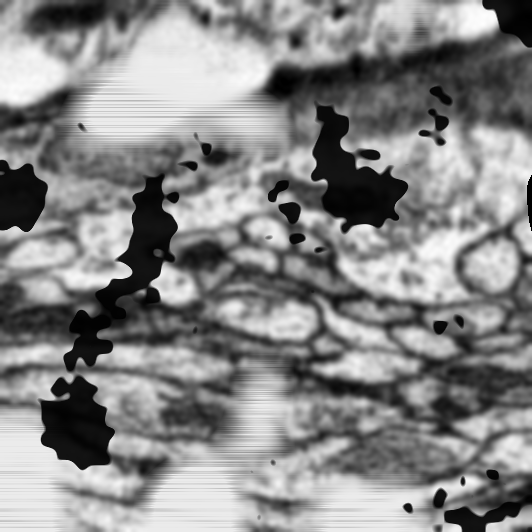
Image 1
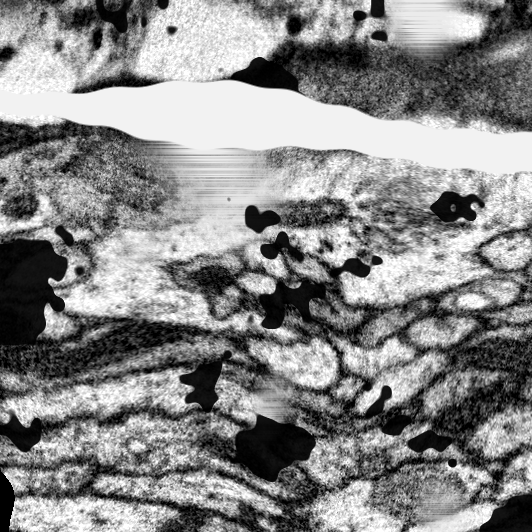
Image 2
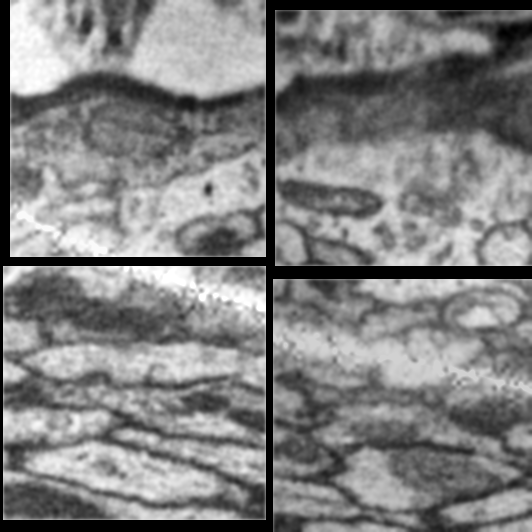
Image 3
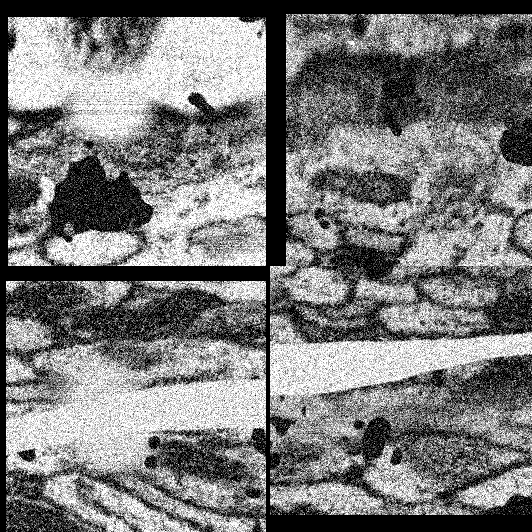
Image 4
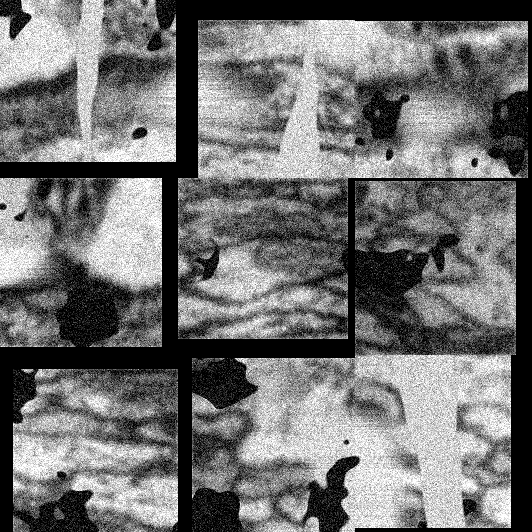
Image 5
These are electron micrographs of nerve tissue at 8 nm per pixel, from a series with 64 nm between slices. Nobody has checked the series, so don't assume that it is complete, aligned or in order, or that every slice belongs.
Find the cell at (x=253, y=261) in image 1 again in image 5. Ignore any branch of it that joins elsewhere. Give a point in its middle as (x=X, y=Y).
(x=465, y=447)

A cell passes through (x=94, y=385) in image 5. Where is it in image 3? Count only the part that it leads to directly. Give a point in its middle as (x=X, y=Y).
(x=182, y=364)

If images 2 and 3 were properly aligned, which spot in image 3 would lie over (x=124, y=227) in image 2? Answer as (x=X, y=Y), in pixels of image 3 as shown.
(x=129, y=189)

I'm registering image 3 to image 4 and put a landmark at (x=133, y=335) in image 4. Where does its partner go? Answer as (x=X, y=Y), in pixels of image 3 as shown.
(x=145, y=339)

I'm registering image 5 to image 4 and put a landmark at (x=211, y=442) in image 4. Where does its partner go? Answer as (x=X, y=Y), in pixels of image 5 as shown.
(x=236, y=63)

